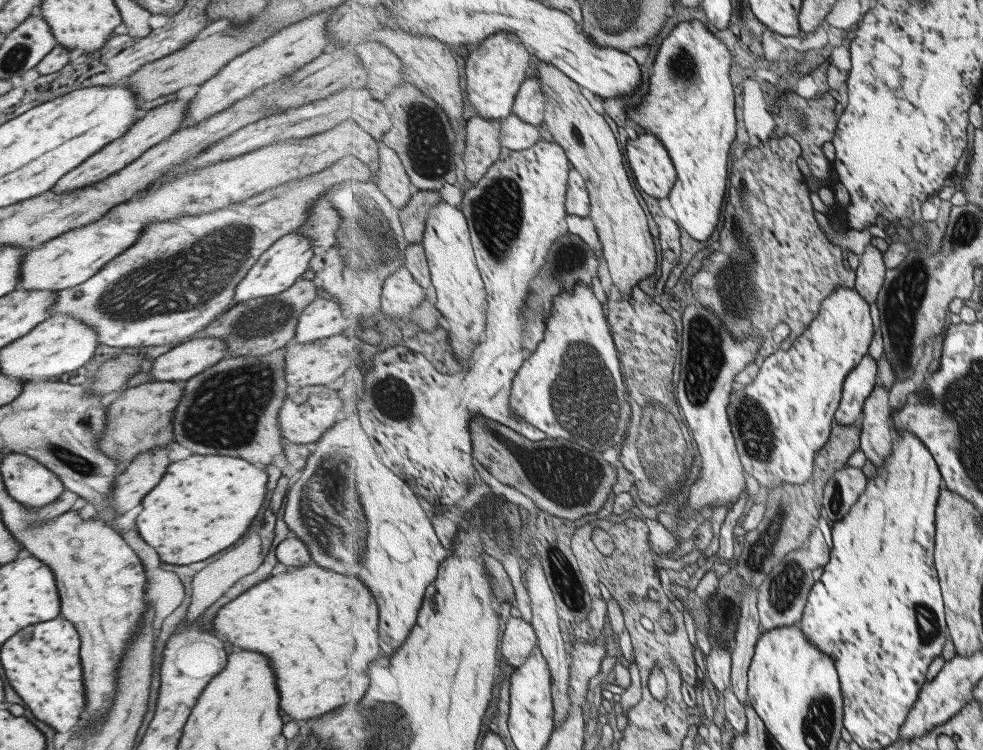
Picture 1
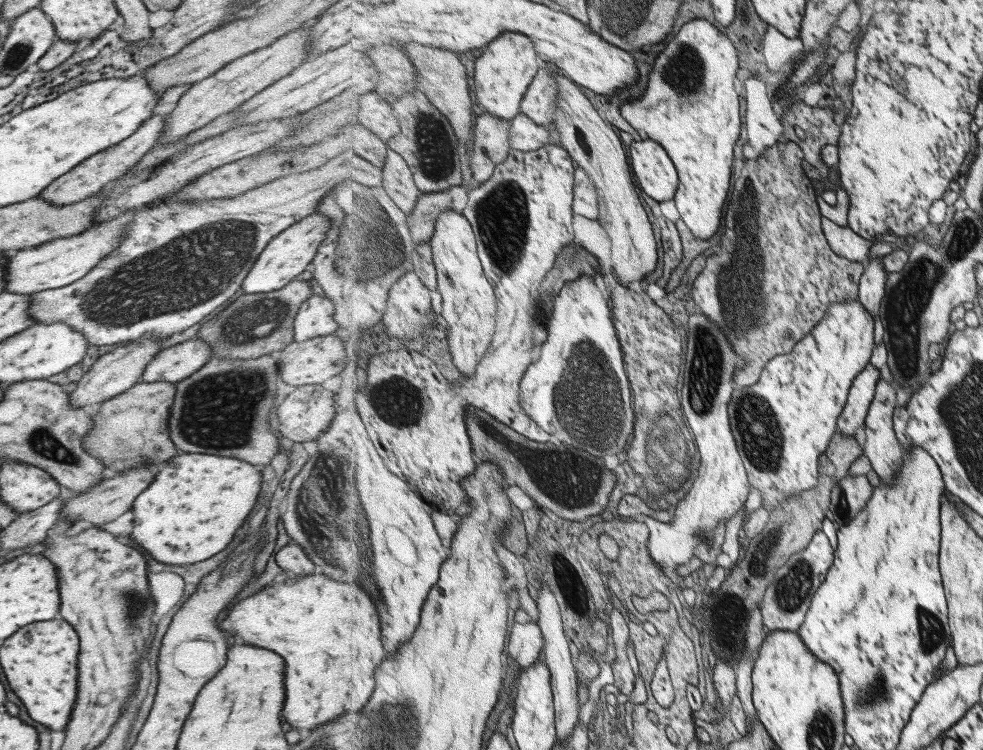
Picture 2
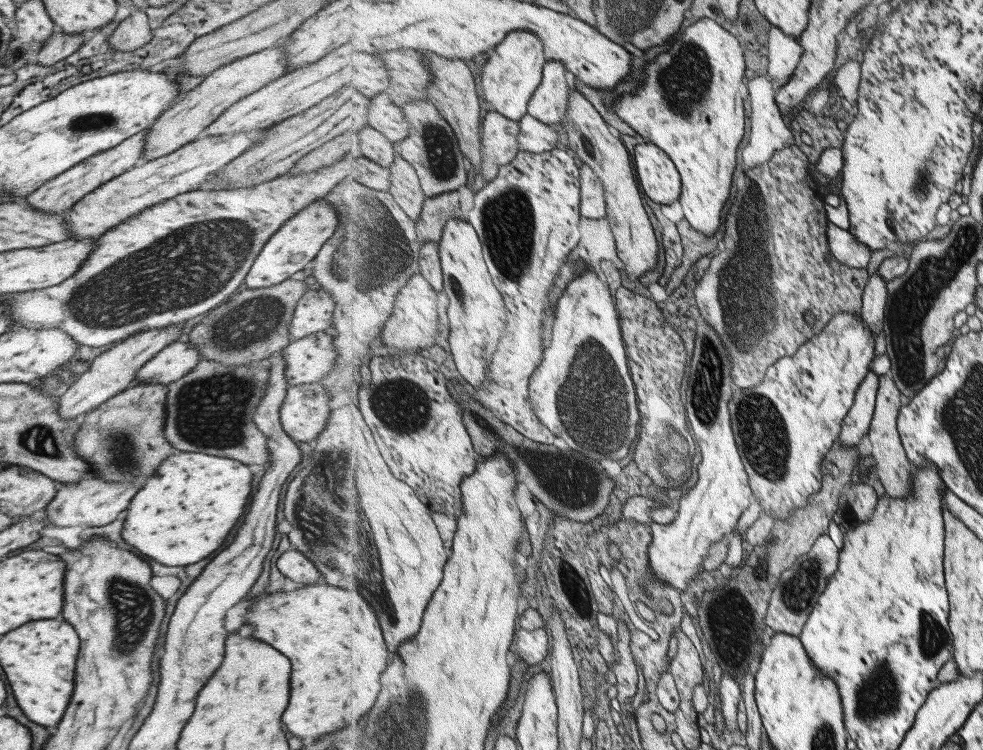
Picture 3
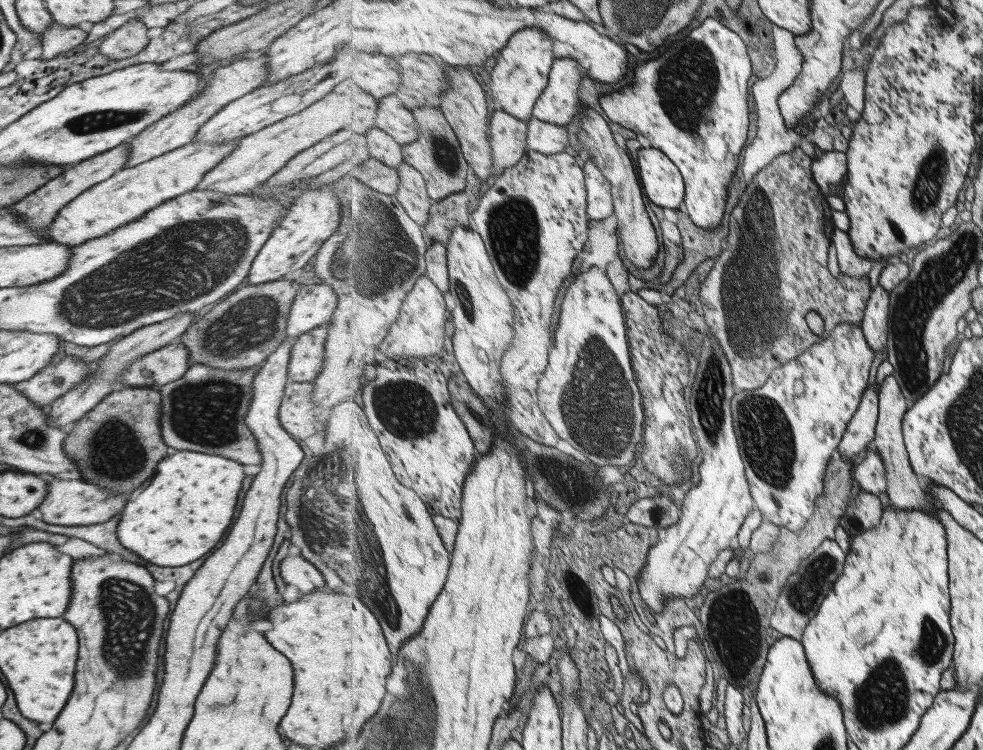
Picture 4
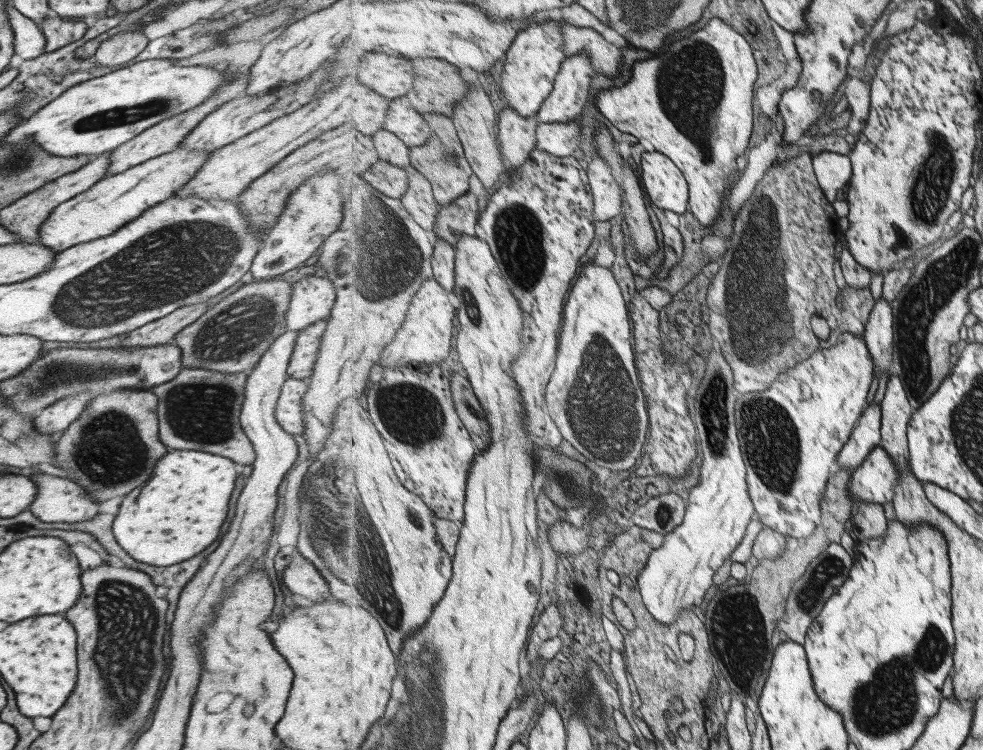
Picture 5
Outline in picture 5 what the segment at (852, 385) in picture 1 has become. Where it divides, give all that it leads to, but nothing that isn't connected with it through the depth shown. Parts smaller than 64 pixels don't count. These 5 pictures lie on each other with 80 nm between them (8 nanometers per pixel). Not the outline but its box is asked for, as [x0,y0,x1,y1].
[837,403,883,472]

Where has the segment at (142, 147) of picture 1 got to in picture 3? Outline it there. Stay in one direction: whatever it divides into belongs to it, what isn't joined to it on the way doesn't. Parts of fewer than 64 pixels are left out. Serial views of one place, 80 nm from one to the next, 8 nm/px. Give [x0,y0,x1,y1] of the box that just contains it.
[23,128,148,214]

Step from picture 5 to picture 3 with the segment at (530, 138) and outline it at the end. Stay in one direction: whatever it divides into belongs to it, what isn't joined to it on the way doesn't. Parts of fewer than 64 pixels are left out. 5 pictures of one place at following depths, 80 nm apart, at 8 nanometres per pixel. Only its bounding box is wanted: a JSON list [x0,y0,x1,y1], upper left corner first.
[478,110,520,182]

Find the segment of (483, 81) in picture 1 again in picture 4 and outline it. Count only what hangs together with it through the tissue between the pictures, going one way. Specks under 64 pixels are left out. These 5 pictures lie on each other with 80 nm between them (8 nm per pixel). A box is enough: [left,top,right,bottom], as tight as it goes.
[490,28,556,121]

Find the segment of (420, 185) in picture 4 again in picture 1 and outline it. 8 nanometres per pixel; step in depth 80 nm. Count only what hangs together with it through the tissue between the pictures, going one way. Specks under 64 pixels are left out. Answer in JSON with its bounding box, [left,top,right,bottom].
[375,145,413,209]

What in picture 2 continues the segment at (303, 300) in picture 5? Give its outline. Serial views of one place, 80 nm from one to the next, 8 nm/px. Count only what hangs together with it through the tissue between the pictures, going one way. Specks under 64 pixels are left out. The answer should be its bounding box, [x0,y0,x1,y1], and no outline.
[292,295,338,342]

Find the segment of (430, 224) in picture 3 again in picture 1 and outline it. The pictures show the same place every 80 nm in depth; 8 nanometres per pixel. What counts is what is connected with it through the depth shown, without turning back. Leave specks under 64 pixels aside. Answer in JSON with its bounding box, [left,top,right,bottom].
[401,190,442,244]

